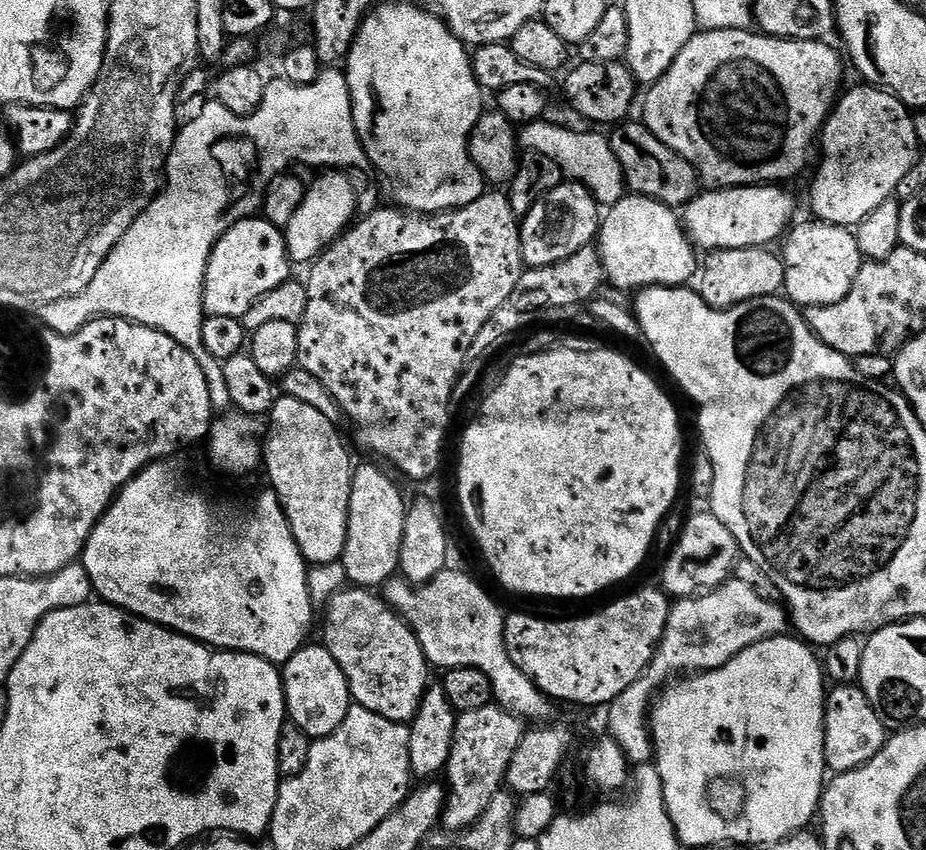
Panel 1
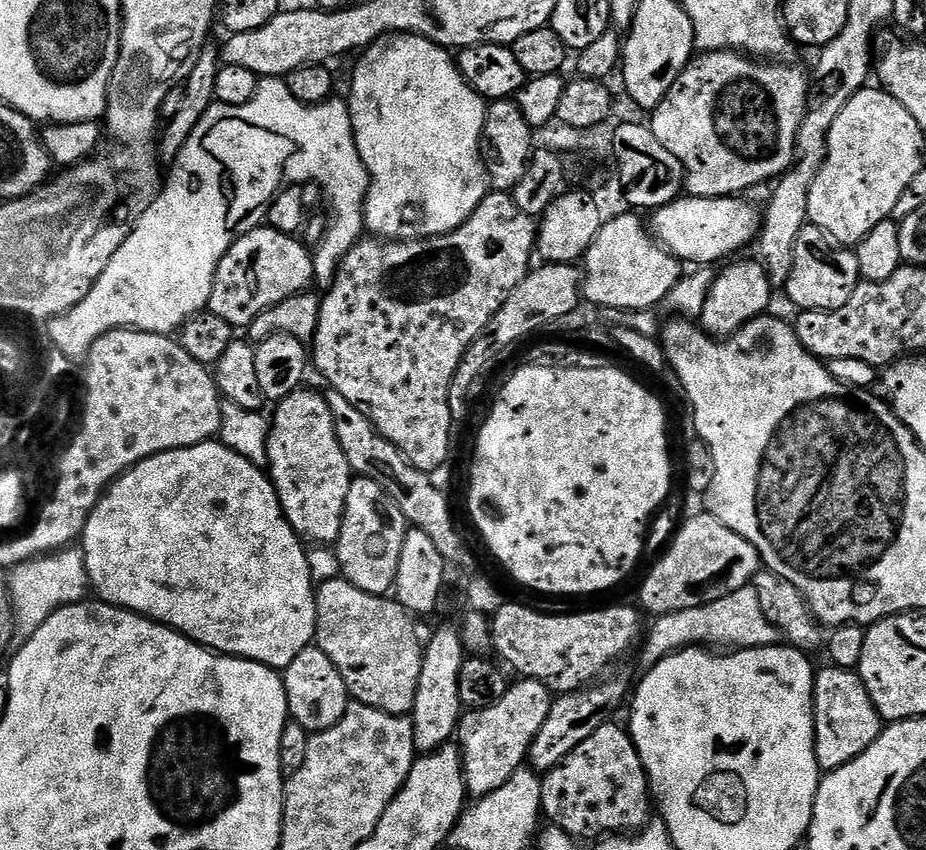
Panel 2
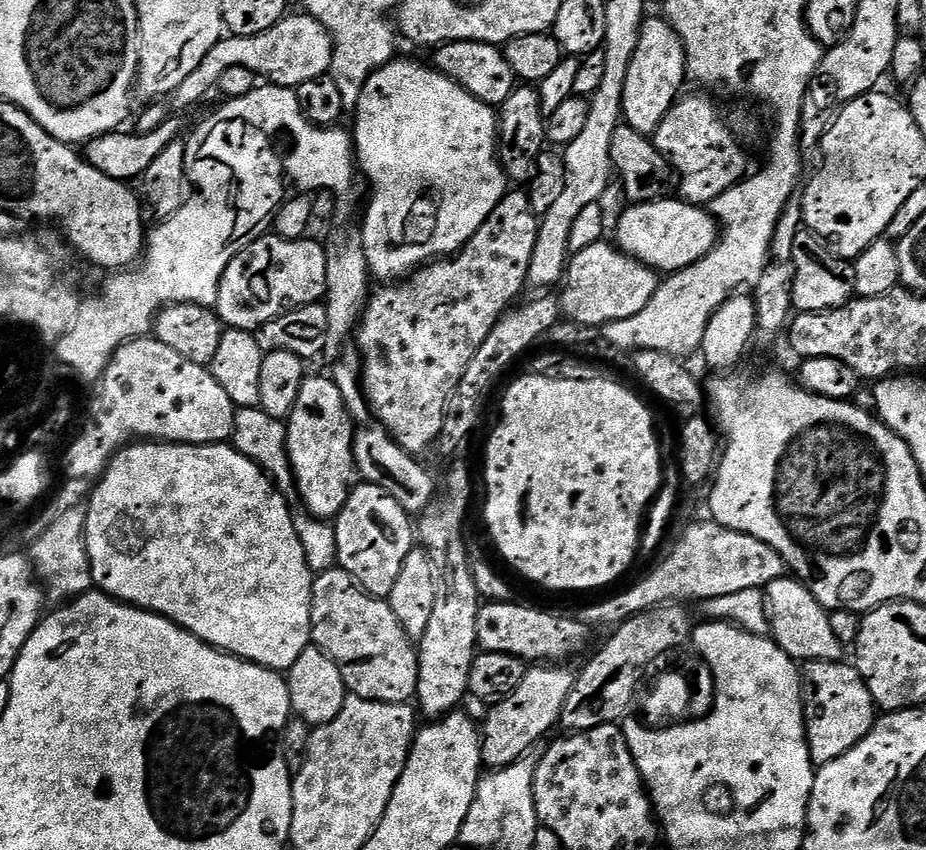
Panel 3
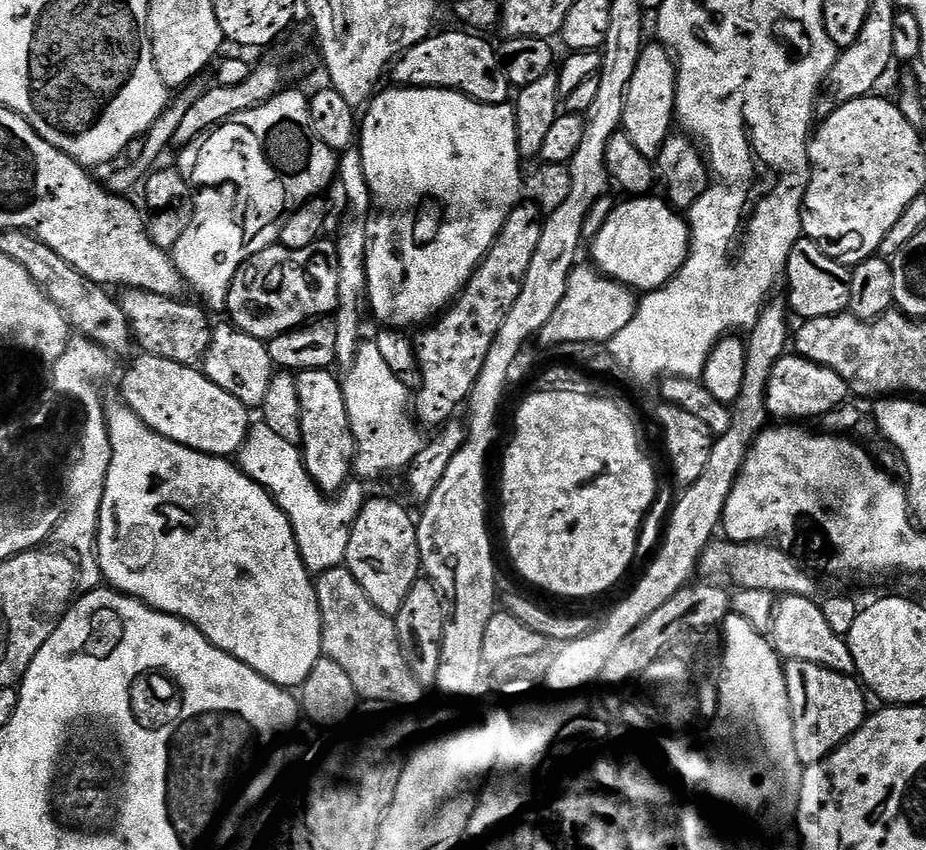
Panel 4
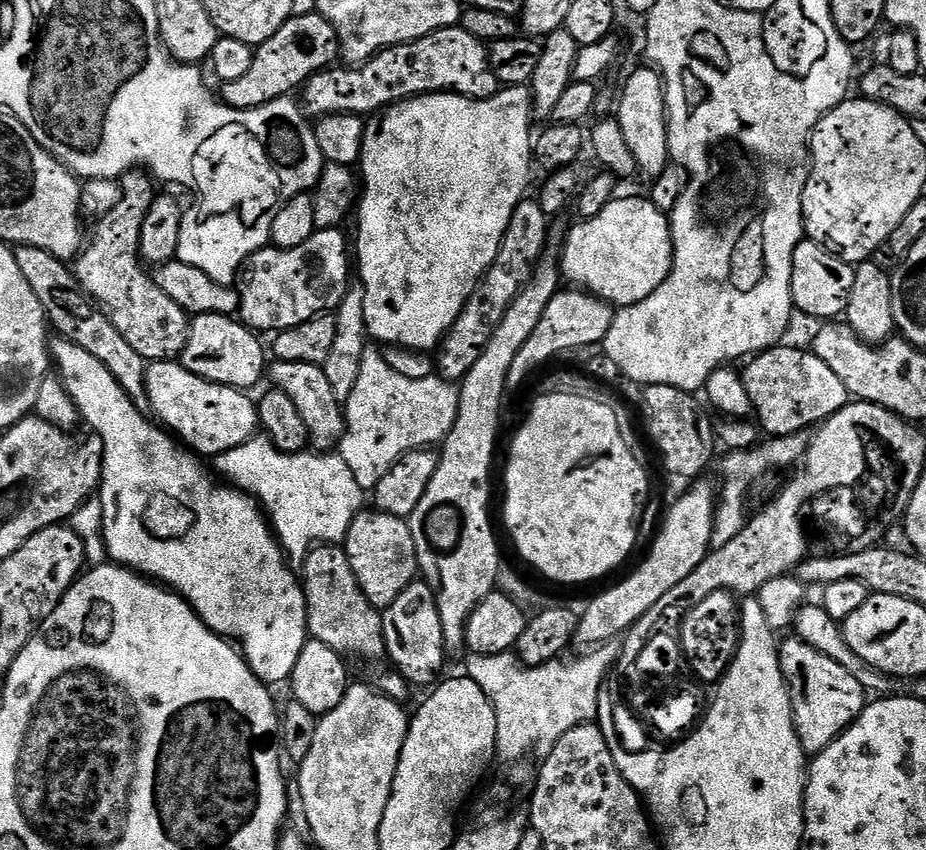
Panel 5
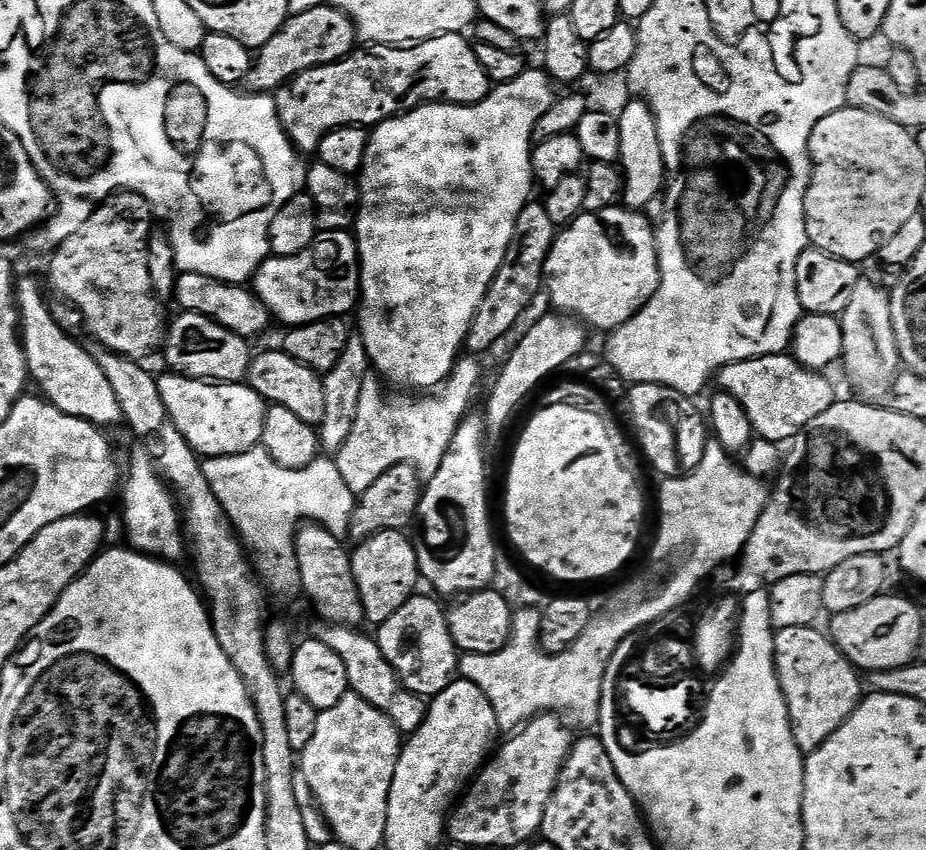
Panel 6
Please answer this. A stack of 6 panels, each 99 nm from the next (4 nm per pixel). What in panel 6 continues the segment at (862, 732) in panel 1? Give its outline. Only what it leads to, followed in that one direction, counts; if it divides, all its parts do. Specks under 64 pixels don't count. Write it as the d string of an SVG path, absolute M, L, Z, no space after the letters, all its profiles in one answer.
M782 628L775 633L775 637L776 677L786 698L794 742L800 747L801 752L807 754L821 748L830 738L830 734L837 732L848 721L850 714L854 714L862 699L859 680L861 677L831 639L827 635L819 636L812 628Z

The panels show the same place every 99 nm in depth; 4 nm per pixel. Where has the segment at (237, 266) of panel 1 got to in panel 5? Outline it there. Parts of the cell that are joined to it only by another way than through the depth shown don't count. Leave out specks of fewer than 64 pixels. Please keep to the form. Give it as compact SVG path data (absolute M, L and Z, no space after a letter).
M328 228L316 230L312 237L302 246L293 248L278 248L265 246L259 252L249 256L244 262L243 268L238 273L238 285L240 284L240 296L238 292L238 304L240 300L240 316L247 327L257 333L275 334L285 332L294 326L306 323L321 314L331 313L337 309L350 287L348 280L348 260L350 264L350 244L344 241L341 229Z

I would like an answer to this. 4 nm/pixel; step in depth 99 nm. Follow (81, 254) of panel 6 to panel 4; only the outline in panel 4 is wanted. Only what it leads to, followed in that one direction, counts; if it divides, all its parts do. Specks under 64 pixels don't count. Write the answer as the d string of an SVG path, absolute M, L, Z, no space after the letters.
M129 288L123 294L125 296L120 296L118 301L128 319L135 343L140 343L145 353L189 366L203 357L212 337L212 328L208 324L209 313L199 303L184 304L183 299L172 300L168 296L143 292L141 288Z

